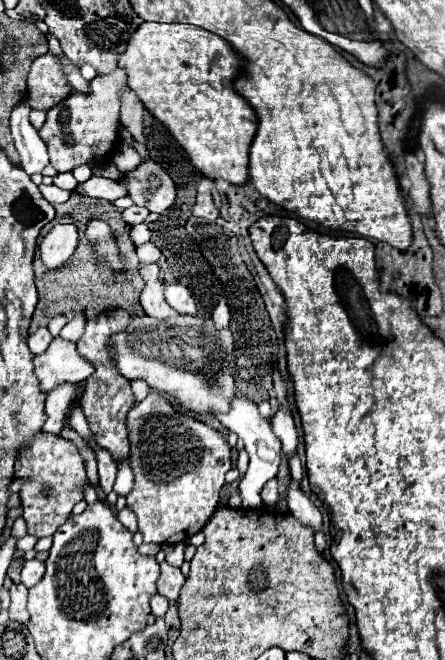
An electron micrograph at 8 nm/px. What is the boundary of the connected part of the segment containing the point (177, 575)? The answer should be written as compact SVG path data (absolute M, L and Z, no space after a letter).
M166 561L160 563L160 569L162 569L162 573L158 579L158 593L164 595L168 601L176 601L186 579L178 567L172 567Z

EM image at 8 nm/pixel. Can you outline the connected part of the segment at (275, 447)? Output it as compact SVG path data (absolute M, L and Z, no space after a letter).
M234 397L230 401L230 411L228 413L218 413L218 421L228 429L228 431L236 431L238 437L244 441L246 451L250 455L250 467L246 471L246 475L242 477L238 489L242 493L242 507L244 509L258 509L262 507L262 499L260 499L260 491L264 487L266 481L274 479L278 473L278 465L280 465L280 439L272 433L270 421L264 419L258 413L256 403L250 397Z

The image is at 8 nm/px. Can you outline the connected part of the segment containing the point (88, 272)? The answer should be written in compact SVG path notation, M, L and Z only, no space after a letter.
M80 227L80 243L72 259L56 269L48 271L46 267L34 267L34 277L36 277L36 287L40 301L36 305L30 333L34 333L38 327L46 327L48 321L56 315L64 315L68 321L74 319L76 315L84 315L86 319L94 319L96 315L112 309L124 309L130 315L136 315L136 305L138 305L138 295L144 287L144 281L140 275L116 275L112 271L106 271L104 267L98 267L98 261L94 259L94 251L90 249L92 245L84 237L84 229Z

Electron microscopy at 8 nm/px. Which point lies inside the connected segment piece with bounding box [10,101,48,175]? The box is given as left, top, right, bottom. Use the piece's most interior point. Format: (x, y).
(33, 158)

